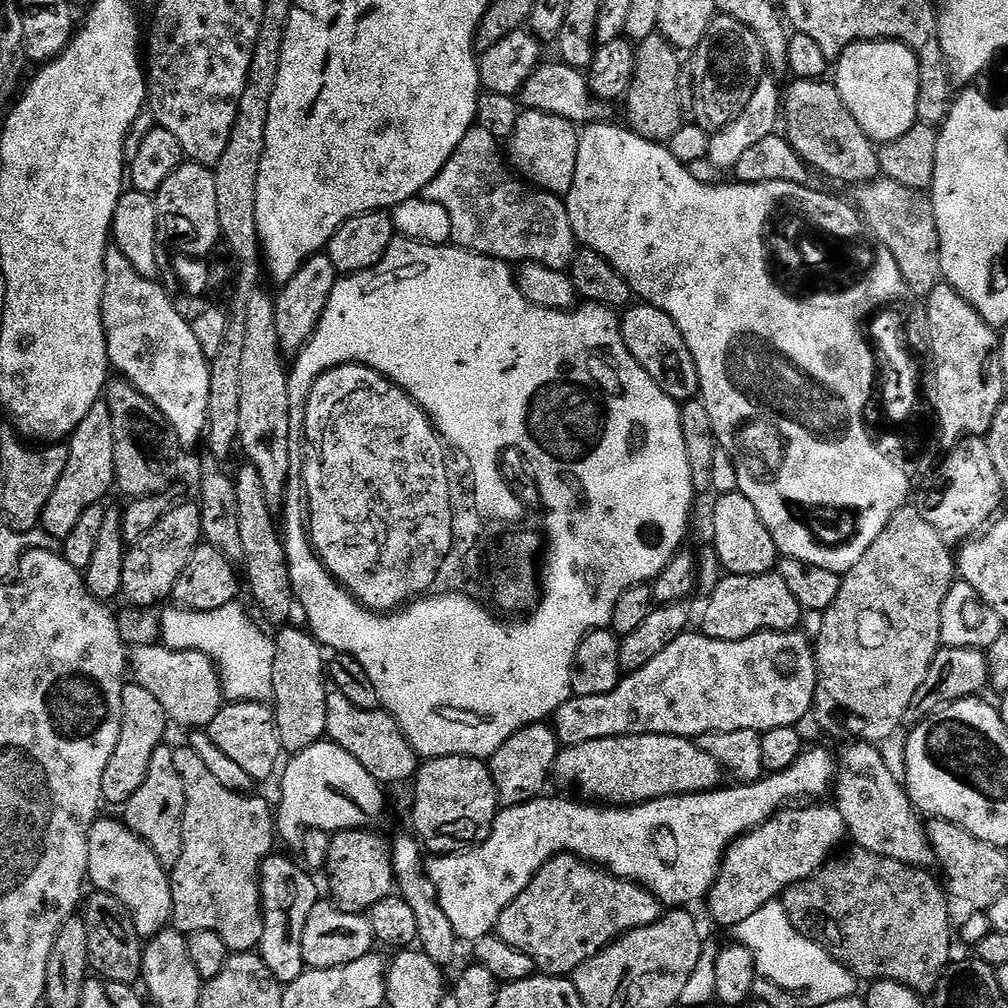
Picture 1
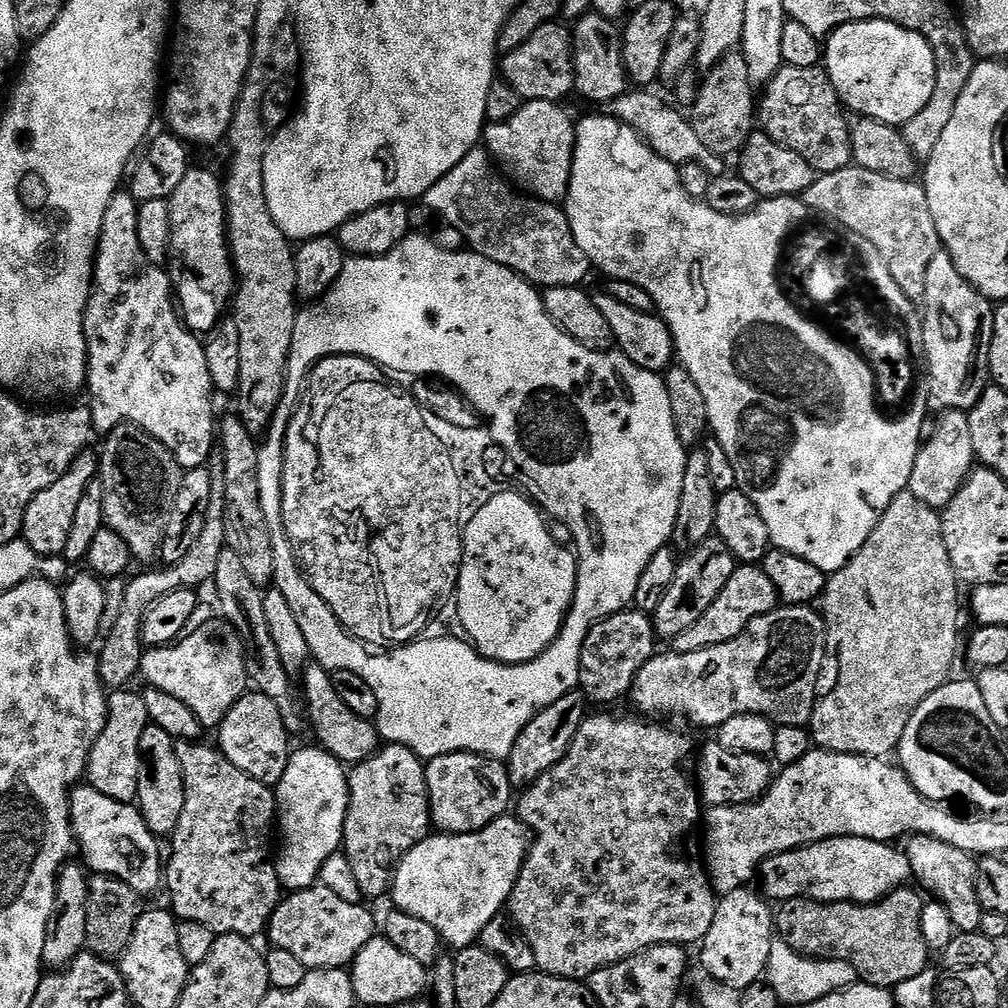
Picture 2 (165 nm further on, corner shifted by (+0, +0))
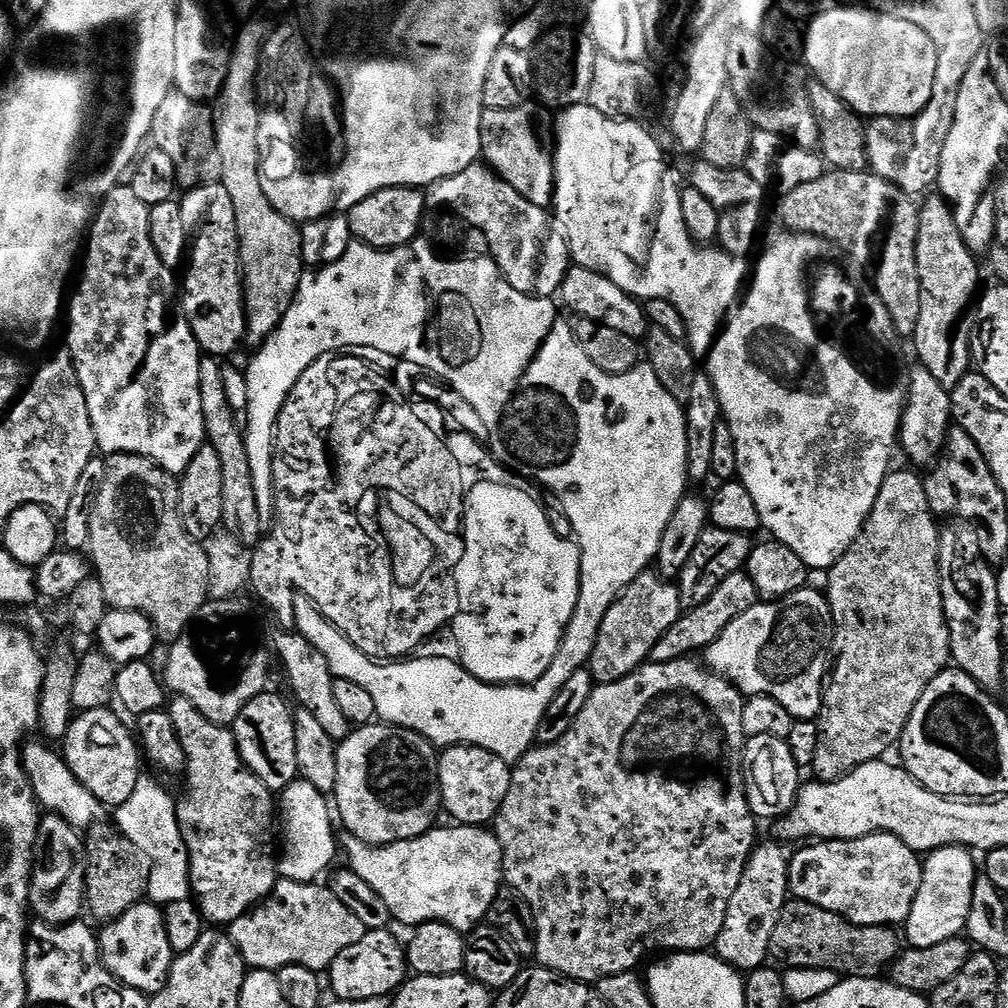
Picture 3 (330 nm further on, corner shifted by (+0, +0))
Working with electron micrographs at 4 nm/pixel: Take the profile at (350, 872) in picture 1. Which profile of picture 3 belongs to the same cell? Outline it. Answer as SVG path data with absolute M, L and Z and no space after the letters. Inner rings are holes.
M373 722L360 727L355 730L349 731L348 737L345 740L339 741L336 757L338 758L338 782L336 783L336 790L334 793L334 808L338 813L340 811L340 818L338 820L344 823L344 832L349 836L357 836L362 842L367 844L382 845L393 844L394 842L402 842L403 840L413 840L422 834L432 831L434 825L437 823L436 811L441 811L442 805L440 803L440 781L436 779L436 773L433 765L428 765L428 760L419 752L420 747L425 747L426 742L422 739L417 732L411 732L405 728L397 728L390 724L383 722Z

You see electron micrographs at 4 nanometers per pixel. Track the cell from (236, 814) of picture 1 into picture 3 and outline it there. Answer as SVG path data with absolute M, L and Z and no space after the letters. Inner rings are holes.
M176 696L173 701L166 711L170 714L170 722L174 722L178 742L182 742L182 751L186 754L184 772L188 776L188 794L184 801L181 799L177 803L176 814L189 852L191 899L209 925L227 926L268 899L276 888L278 844L275 839L272 841L272 820L274 824L278 804L272 789L246 766L231 727L210 722L210 718L185 696Z

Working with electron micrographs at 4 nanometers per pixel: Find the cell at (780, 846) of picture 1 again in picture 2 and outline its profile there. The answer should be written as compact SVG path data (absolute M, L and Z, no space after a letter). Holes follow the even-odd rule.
M839 836L829 840L820 840L817 844L810 844L802 848L795 848L789 852L778 852L765 860L758 869L758 884L763 895L772 902L786 900L816 900L820 904L873 904L888 896L895 888L903 888L909 883L912 867L907 855L900 852L888 842L871 840L870 838L854 838L853 836Z

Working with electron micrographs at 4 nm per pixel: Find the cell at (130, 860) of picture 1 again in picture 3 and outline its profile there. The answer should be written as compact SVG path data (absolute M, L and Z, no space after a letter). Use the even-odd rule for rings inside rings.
M44 742L39 743L25 743L20 754L20 761L24 763L24 773L28 775L28 781L41 809L66 818L66 822L70 822L70 826L81 830L95 828L96 825L105 823L106 805L98 798L94 798L94 794L90 794L90 790L86 790L86 786L82 786L82 782L78 782L78 778L74 778L63 755L57 749L56 752L52 749L55 747Z

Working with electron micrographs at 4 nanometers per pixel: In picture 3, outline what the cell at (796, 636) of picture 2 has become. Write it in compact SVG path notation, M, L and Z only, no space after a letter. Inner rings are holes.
M805 586L799 588L794 594L782 597L781 600L757 602L750 610L746 610L746 614L738 614L738 618L734 618L734 622L730 622L730 626L726 626L726 630L722 630L722 634L706 649L702 660L717 676L721 676L724 680L729 680L737 690L743 692L745 697L769 696L774 698L774 702L782 702L782 706L786 706L786 710L796 720L816 720L819 717L820 707L822 706L826 677L830 672L830 641L833 636L832 611L828 605L827 595L823 591L815 592L812 586Z

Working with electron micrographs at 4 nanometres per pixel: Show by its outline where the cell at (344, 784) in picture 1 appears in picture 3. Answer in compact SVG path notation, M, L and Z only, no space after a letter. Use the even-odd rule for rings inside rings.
M297 779L278 798L279 823L282 822L282 838L277 857L277 873L283 880L315 883L320 874L338 856L338 840L334 838L334 818L327 797L310 783Z

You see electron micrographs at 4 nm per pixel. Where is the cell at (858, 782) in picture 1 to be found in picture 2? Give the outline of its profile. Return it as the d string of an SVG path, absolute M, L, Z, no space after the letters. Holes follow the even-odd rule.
M909 836L906 844L906 855L912 867L914 880L921 884L919 887L925 893L929 892L929 897L944 905L952 919L953 929L956 932L979 932L985 911L978 902L977 861L967 852L958 850L958 846L949 846L946 842L938 842L929 836Z

